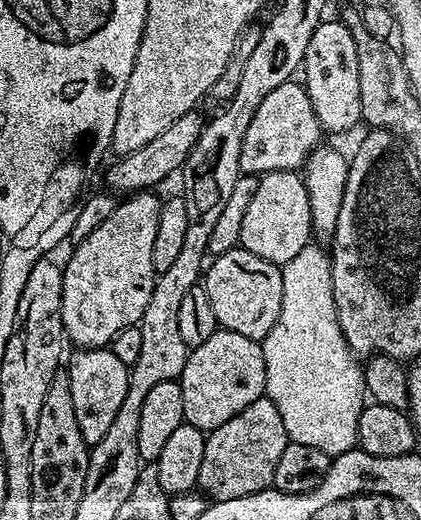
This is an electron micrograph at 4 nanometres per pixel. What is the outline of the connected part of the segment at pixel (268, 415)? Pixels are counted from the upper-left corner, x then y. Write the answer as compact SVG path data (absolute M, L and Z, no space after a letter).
M263 394L252 406L240 410L236 418L228 418L224 426L207 435L198 488L214 502L267 491L273 485L276 462L280 462L287 442L284 418L280 418L280 410L270 397Z

